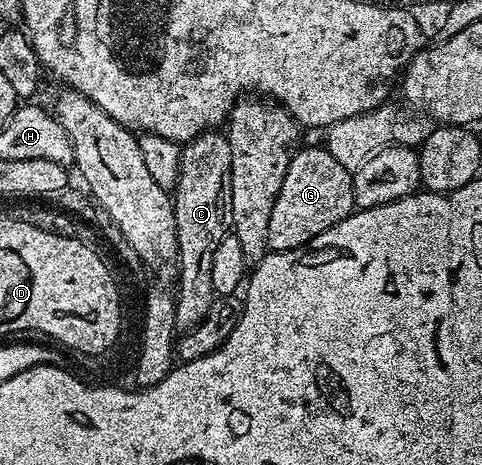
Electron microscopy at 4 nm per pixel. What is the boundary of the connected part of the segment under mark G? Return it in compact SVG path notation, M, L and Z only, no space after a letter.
M299 148L294 158L288 163L287 174L284 175L283 186L280 187L278 196L276 196L275 206L272 207L272 217L268 222L267 243L269 248L275 253L283 253L289 249L298 249L301 245L307 245L316 235L336 227L345 217L349 217L355 212L354 203L354 178L348 170L340 167L336 159L326 148L318 149Z

